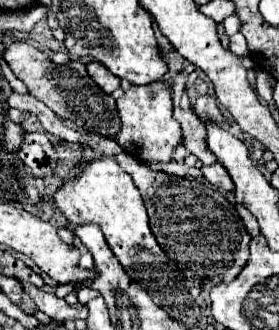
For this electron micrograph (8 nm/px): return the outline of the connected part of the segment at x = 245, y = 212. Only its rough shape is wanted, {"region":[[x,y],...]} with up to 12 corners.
{"region":[[234,206],[250,236],[258,236],[260,228],[246,207]]}

